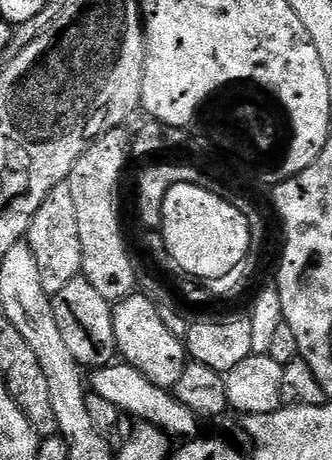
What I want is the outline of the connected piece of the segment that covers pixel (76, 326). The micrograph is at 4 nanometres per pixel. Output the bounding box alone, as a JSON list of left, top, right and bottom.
[52,275,119,370]

